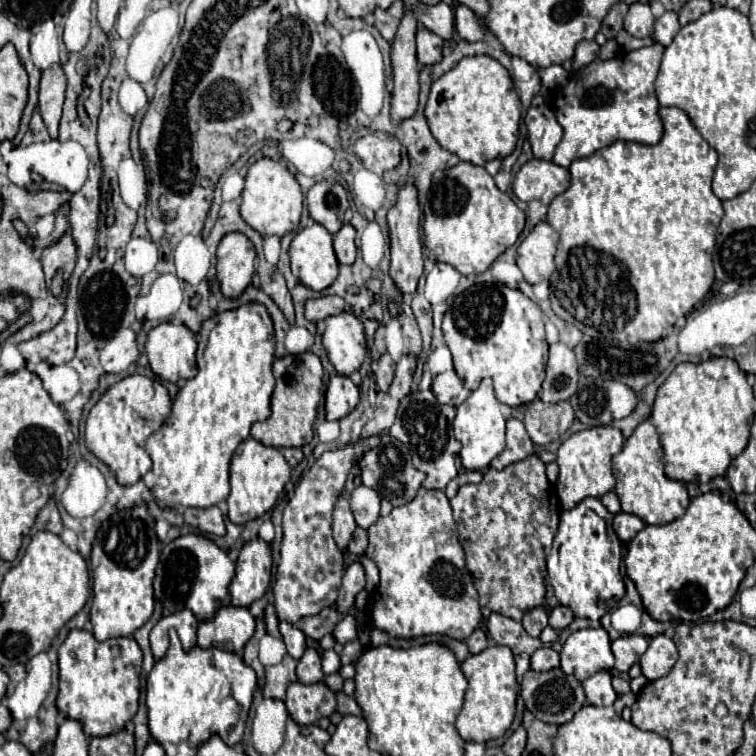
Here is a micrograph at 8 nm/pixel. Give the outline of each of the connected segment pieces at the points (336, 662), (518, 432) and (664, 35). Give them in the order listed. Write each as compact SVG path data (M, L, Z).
M334 649L325 650L322 654L322 670L326 675L336 673L340 669L340 657L334 653Z
M508 419L506 423L506 449L490 463L494 469L504 469L534 453L534 443L528 437L524 423L520 419Z
M666 11L662 17L656 19L656 31L654 31L654 41L662 43L664 47L672 43L674 35L678 33L680 29L680 23L678 23L678 17L674 11Z

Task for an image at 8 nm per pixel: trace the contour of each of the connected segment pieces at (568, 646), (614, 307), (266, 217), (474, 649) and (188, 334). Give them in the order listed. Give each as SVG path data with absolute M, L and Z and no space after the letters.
M602 627L572 633L560 651L560 659L562 671L574 675L578 681L596 675L596 671L610 671L614 667L610 639Z
M660 107L658 111L662 125L664 125L664 135L660 143L652 147L644 147L640 143L630 143L630 141L616 141L608 147L598 149L596 153L576 159L570 165L570 187L558 195L550 207L548 207L548 223L560 233L560 243L558 243L558 253L556 253L556 271L550 277L550 301L552 301L552 311L562 317L566 323L578 327L582 333L590 337L604 337L604 317L606 317L606 337L614 339L626 339L630 343L638 341L658 341L664 337L664 331L670 329L678 317L688 315L696 303L702 301L702 297L711 290L714 283L714 265L712 265L712 249L716 243L716 231L720 225L720 219L724 215L722 211L722 201L712 193L712 175L714 167L718 161L716 149L712 149L704 137L698 133L698 129L692 125L690 117L678 109L678 107Z
M262 157L248 167L246 187L242 191L240 213L246 219L246 223L252 225L262 237L266 237L266 235L282 237L282 235L294 231L300 223L302 201L304 201L304 197L302 197L300 185L284 161Z
M476 629L476 631L466 639L466 643L468 643L468 651L470 651L470 653L480 653L482 649L488 647L488 637L486 637L486 633L484 633L482 629Z
M168 321L148 333L146 357L162 381L178 383L196 375L196 347L196 337L186 325Z

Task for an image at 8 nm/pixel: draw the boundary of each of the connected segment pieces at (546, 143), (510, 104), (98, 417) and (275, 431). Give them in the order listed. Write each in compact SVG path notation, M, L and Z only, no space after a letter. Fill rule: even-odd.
M548 105L530 107L524 121L528 127L528 139L530 139L534 157L550 161L556 145L562 139L562 127L556 121L552 109Z
M474 55L460 59L456 67L432 83L424 115L434 139L444 149L458 155L460 161L486 165L514 151L522 107L510 73L492 57Z
M128 375L104 391L100 401L92 407L86 419L86 447L102 459L114 473L120 485L132 485L152 467L152 459L146 453L146 439L160 427L170 415L168 389L144 375Z
M306 351L300 355L286 355L274 359L276 387L272 393L272 415L266 421L256 421L252 425L252 437L268 447L302 447L312 441L312 423L322 401L322 363L320 359Z

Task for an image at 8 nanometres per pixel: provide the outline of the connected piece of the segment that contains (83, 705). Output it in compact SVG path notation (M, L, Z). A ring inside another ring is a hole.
M72 629L58 649L60 691L58 709L84 725L92 737L120 731L136 713L140 697L140 669L142 651L134 637L114 637L96 641L86 629Z

